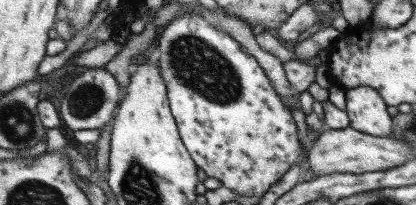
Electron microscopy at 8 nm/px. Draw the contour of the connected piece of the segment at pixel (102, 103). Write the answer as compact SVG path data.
M106 66L82 69L70 81L60 103L59 117L73 131L79 129L101 129L111 123L117 107L122 103L122 89L117 76Z

